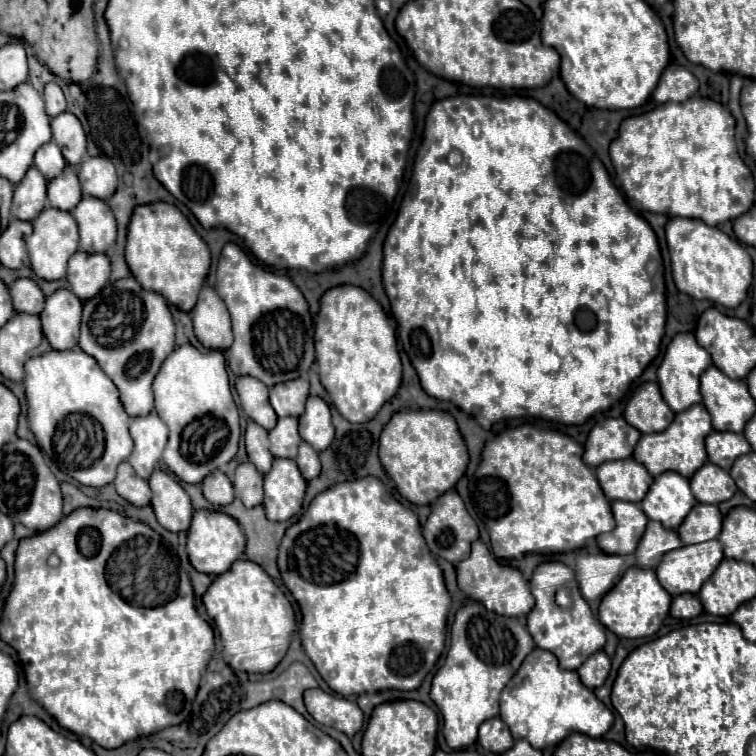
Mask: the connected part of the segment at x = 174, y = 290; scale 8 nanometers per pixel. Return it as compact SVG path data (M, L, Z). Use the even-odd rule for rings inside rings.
M157 202L135 208L127 232L125 260L143 288L159 292L169 304L183 312L191 312L209 272L211 254L205 240L193 230L177 206Z

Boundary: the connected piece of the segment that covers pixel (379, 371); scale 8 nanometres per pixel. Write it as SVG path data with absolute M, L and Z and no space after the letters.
M335 286L321 298L321 310L315 318L315 352L319 364L319 378L329 392L331 402L343 418L353 424L369 422L381 410L381 406L393 398L401 386L401 358L397 352L395 330L389 324L379 302L357 286Z

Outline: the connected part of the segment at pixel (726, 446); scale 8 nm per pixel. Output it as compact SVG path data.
M711 432L705 444L709 460L723 470L729 470L739 456L751 452L751 444L745 440L745 436L735 432Z

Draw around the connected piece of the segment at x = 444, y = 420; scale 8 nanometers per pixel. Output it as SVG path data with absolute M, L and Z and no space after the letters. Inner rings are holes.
M443 410L397 412L381 432L379 458L399 494L413 504L431 504L437 496L455 488L469 464L469 454L457 422Z

